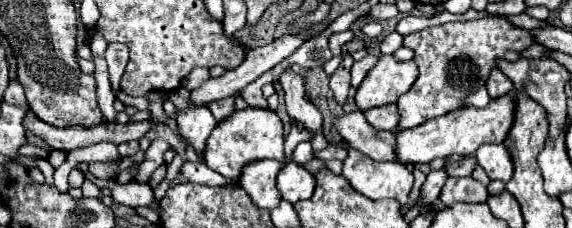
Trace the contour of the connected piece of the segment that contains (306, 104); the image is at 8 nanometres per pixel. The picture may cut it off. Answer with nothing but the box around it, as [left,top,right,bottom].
[279,70,327,152]

